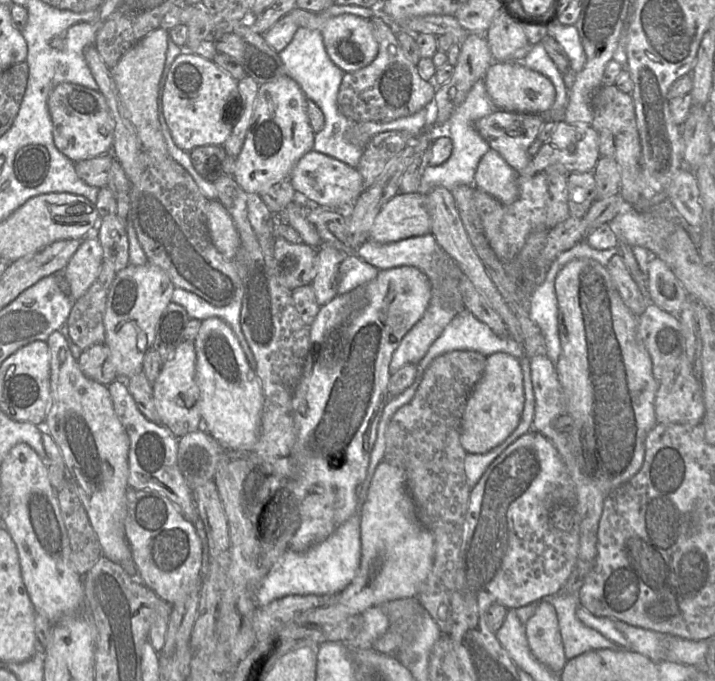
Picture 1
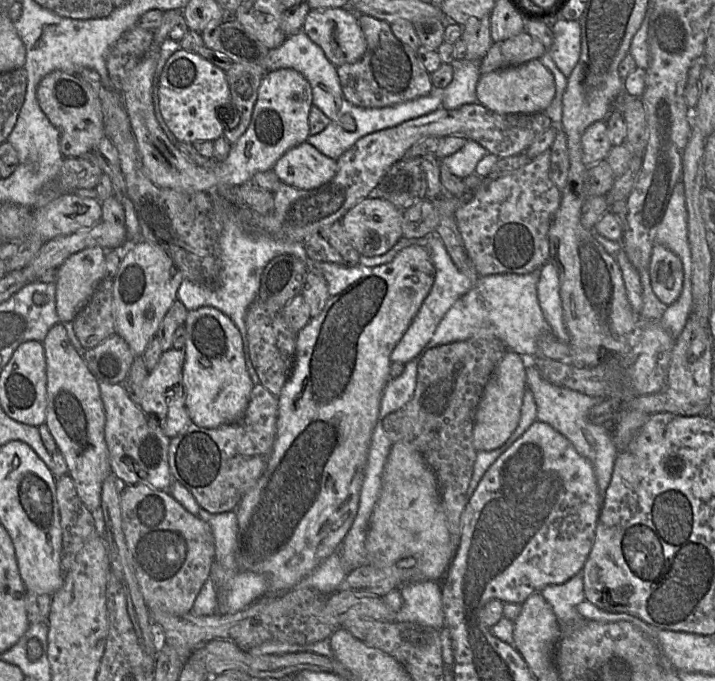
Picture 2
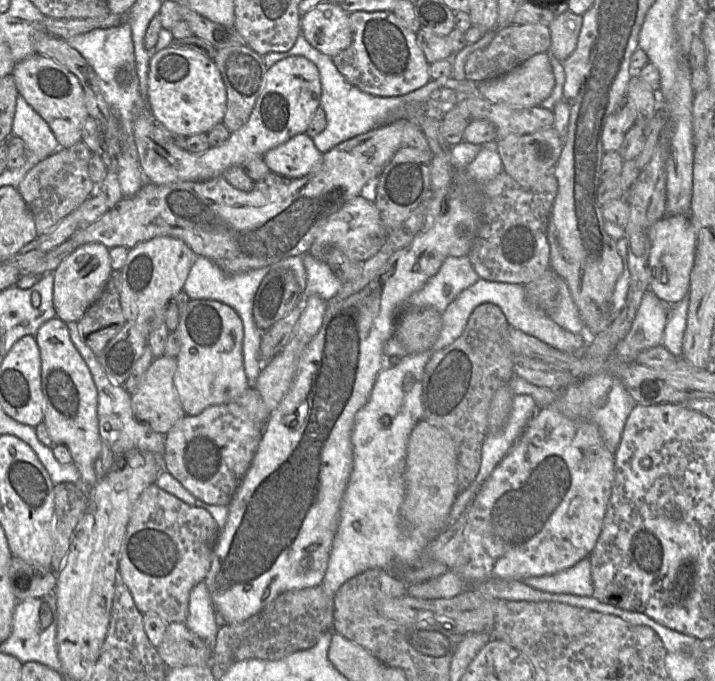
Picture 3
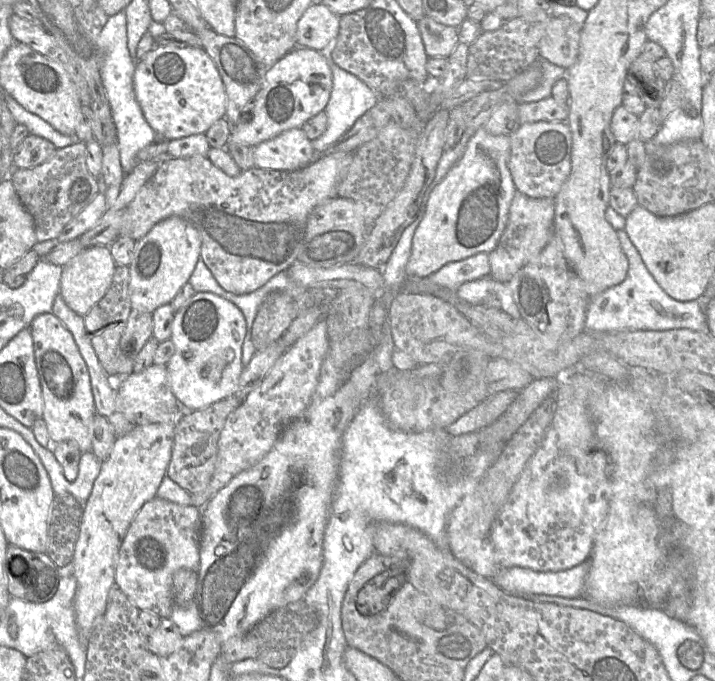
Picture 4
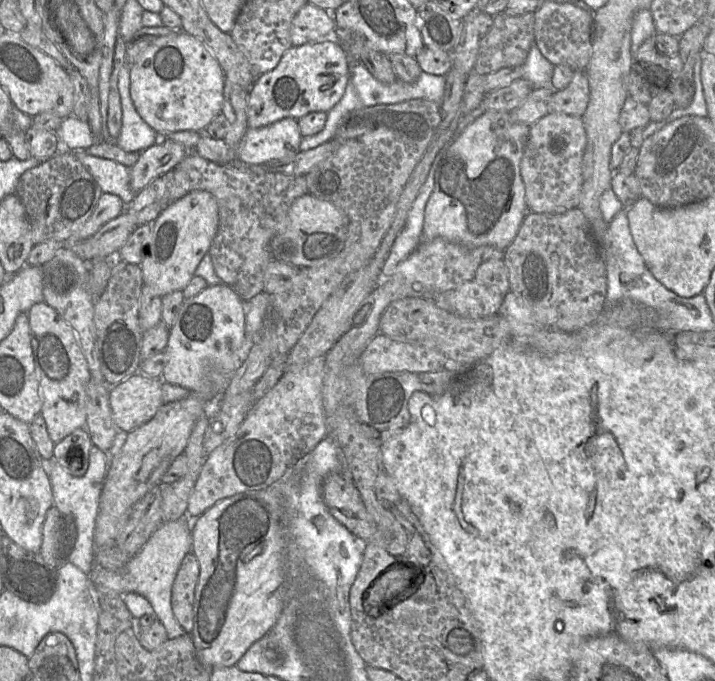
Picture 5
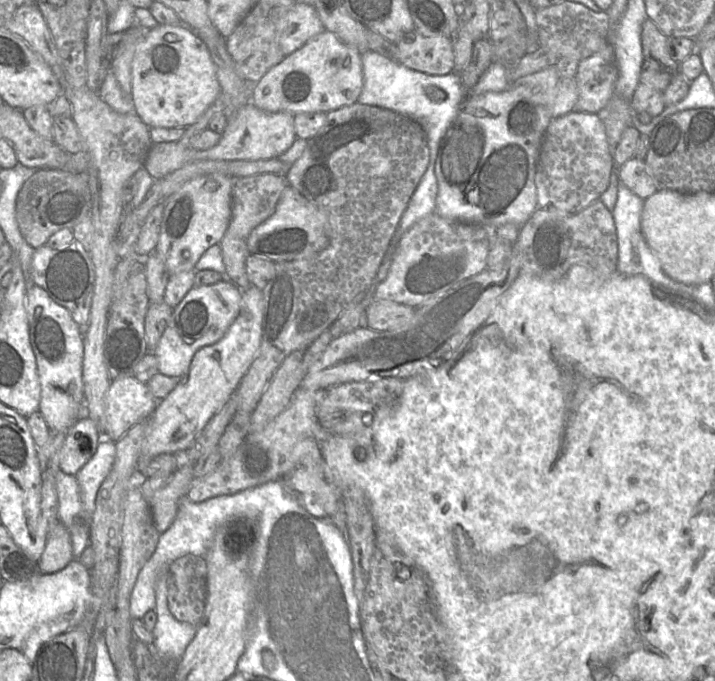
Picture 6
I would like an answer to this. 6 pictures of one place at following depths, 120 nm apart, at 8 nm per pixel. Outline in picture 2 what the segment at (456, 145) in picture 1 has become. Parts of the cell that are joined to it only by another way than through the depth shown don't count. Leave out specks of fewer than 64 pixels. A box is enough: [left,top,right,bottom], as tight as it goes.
[441,58,488,179]

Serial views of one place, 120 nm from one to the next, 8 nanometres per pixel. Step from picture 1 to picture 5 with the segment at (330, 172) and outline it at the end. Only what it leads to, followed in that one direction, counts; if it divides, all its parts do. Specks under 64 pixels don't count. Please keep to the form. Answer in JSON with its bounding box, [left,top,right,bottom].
[233,117,301,165]

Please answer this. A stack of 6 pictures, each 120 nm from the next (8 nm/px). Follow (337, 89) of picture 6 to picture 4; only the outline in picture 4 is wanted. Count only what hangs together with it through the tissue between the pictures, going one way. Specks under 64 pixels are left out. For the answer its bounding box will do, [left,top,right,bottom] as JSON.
[228,46,333,147]

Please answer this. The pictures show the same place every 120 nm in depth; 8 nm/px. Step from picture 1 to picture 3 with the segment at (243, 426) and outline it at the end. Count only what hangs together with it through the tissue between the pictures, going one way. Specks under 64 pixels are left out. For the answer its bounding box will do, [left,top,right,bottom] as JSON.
[173,300,248,416]

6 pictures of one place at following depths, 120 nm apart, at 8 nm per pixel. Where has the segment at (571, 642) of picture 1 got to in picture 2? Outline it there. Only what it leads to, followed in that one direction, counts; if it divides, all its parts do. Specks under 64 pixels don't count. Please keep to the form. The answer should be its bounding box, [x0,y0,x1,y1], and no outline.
[539,571,586,634]

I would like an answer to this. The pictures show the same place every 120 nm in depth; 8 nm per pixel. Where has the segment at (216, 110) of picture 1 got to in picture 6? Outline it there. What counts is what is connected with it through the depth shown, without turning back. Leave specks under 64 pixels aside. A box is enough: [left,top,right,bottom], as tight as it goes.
[131,24,221,128]

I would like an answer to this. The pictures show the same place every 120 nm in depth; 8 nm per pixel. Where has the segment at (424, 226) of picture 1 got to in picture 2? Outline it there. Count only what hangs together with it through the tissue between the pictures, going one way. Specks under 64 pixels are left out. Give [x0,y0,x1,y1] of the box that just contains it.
[341,195,403,257]

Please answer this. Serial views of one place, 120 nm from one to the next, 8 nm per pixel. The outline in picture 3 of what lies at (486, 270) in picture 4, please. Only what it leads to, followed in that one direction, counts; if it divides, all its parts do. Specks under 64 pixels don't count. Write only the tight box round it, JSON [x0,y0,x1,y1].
[407,255,478,313]

